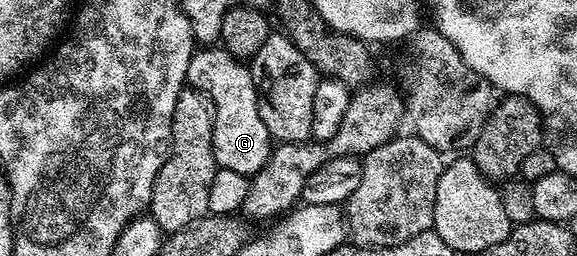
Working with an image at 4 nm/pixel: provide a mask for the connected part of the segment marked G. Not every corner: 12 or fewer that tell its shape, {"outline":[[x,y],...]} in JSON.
{"outline":[[202,46],[186,84],[214,103],[214,157],[247,178],[268,162],[249,67]]}

